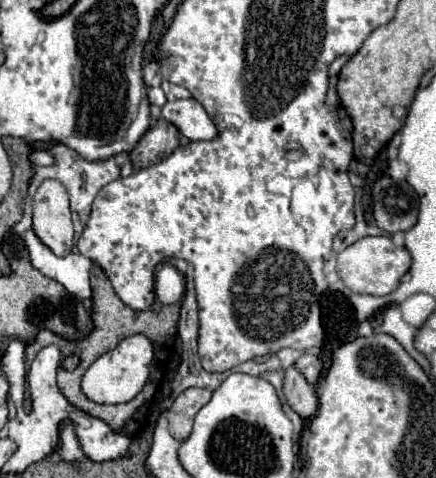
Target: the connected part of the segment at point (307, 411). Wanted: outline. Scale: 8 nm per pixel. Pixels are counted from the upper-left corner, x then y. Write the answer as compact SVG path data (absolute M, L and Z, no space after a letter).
M296 366L286 368L286 376L284 376L284 396L286 396L288 404L304 420L308 420L310 416L314 416L314 412L318 410L316 390L314 390L312 384L308 384L308 380L304 378L304 374L296 370Z

